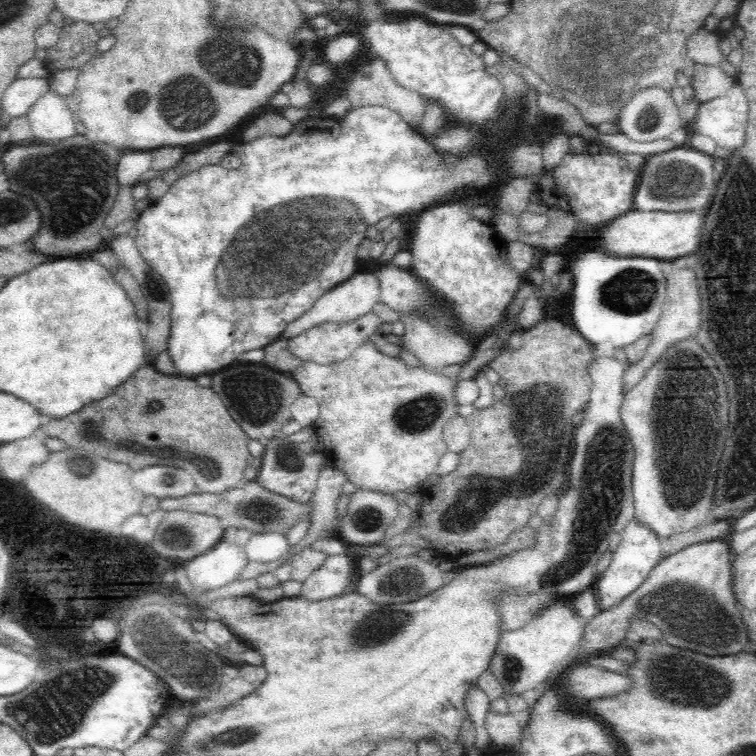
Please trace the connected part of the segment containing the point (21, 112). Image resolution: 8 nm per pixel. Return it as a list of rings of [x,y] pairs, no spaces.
[[[17,78],[1,98],[3,110],[14,118],[27,115],[36,99],[49,92],[49,83],[45,78]]]

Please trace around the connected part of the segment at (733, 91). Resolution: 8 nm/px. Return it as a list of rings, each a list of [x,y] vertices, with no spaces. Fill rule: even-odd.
[[[735,82],[724,94],[712,100],[699,104],[695,118],[691,124],[695,134],[690,139],[690,146],[698,151],[713,155],[717,146],[733,151],[744,144],[745,130],[749,115],[749,104],[744,89],[738,82]]]

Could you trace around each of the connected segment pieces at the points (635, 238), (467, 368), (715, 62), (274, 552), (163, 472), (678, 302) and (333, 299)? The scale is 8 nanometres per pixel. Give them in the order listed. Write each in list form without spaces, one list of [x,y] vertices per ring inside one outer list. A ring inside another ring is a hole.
[[[698,210],[692,212],[656,212],[632,211],[611,220],[600,230],[598,248],[620,257],[642,256],[672,260],[678,256],[686,256],[696,252],[700,246],[700,230],[704,224],[704,216]]]
[[[518,316],[504,323],[499,332],[501,338],[489,351],[481,351],[468,359],[455,377],[448,377],[436,371],[426,371],[422,367],[413,367],[380,352],[372,341],[361,344],[347,359],[332,365],[302,361],[302,364],[290,375],[300,385],[304,395],[319,402],[319,416],[312,426],[324,445],[323,454],[338,470],[341,470],[358,489],[366,489],[386,494],[398,493],[419,485],[428,476],[436,472],[440,458],[448,451],[443,439],[445,424],[458,415],[459,404],[455,400],[455,386],[458,380],[468,380],[482,370],[482,366],[505,347],[506,336],[518,330]]]
[[[698,28],[694,34],[686,38],[687,55],[698,64],[718,66],[726,57],[720,49],[722,35],[715,31]]]
[[[278,532],[254,533],[243,549],[248,562],[272,562],[289,550],[289,544],[285,535]]]
[[[148,465],[134,471],[132,486],[156,498],[180,498],[197,491],[195,480],[188,471],[169,465]]]
[[[666,266],[665,276],[667,278],[667,293],[662,315],[650,333],[650,344],[644,356],[638,362],[630,365],[623,374],[623,394],[626,394],[628,390],[632,390],[632,388],[640,382],[642,376],[648,372],[648,368],[650,368],[656,360],[660,360],[660,356],[662,356],[672,344],[676,344],[676,342],[680,342],[680,340],[695,337],[696,332],[700,330],[701,298],[694,268],[670,268],[670,266]]]
[[[354,273],[343,283],[337,284],[334,288],[326,291],[317,302],[303,316],[293,320],[282,332],[281,336],[294,338],[305,330],[312,328],[322,322],[344,323],[357,320],[360,316],[369,314],[380,302],[379,278],[374,273]]]

